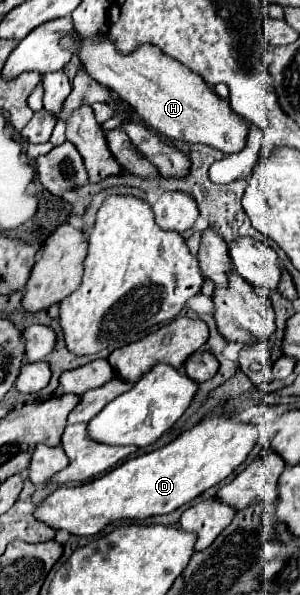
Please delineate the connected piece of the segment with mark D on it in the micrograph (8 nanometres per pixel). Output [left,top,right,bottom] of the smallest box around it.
[35,401,257,535]

